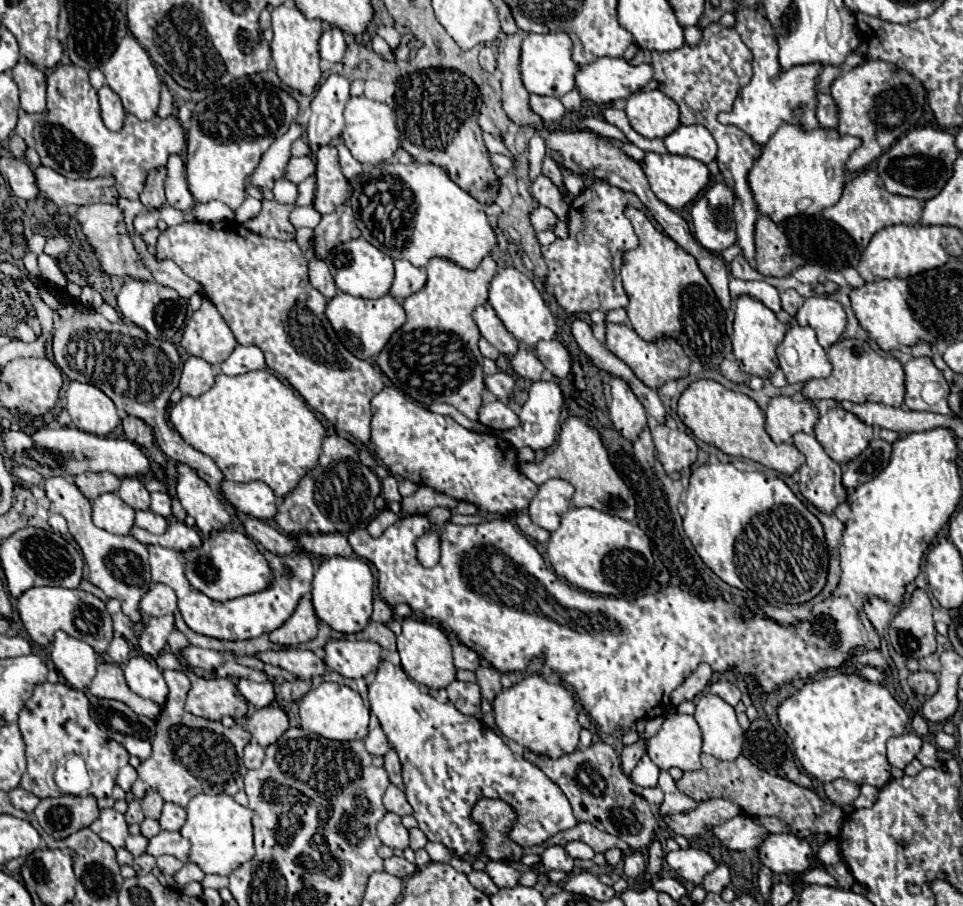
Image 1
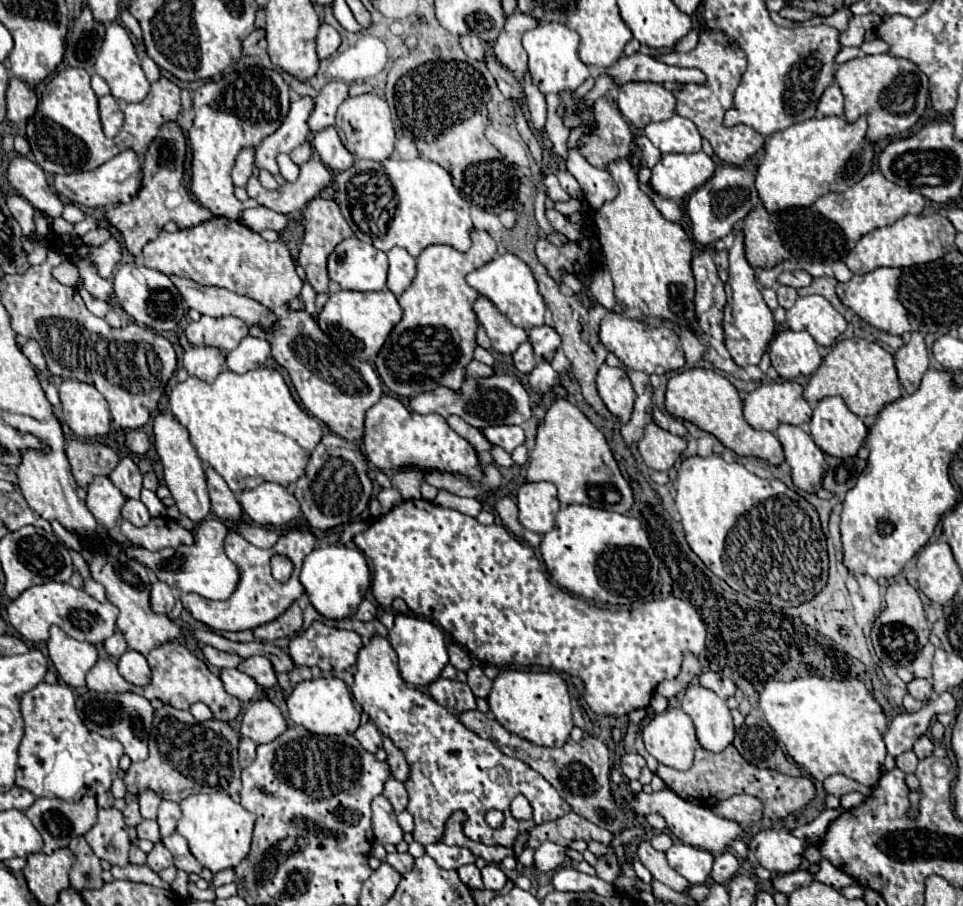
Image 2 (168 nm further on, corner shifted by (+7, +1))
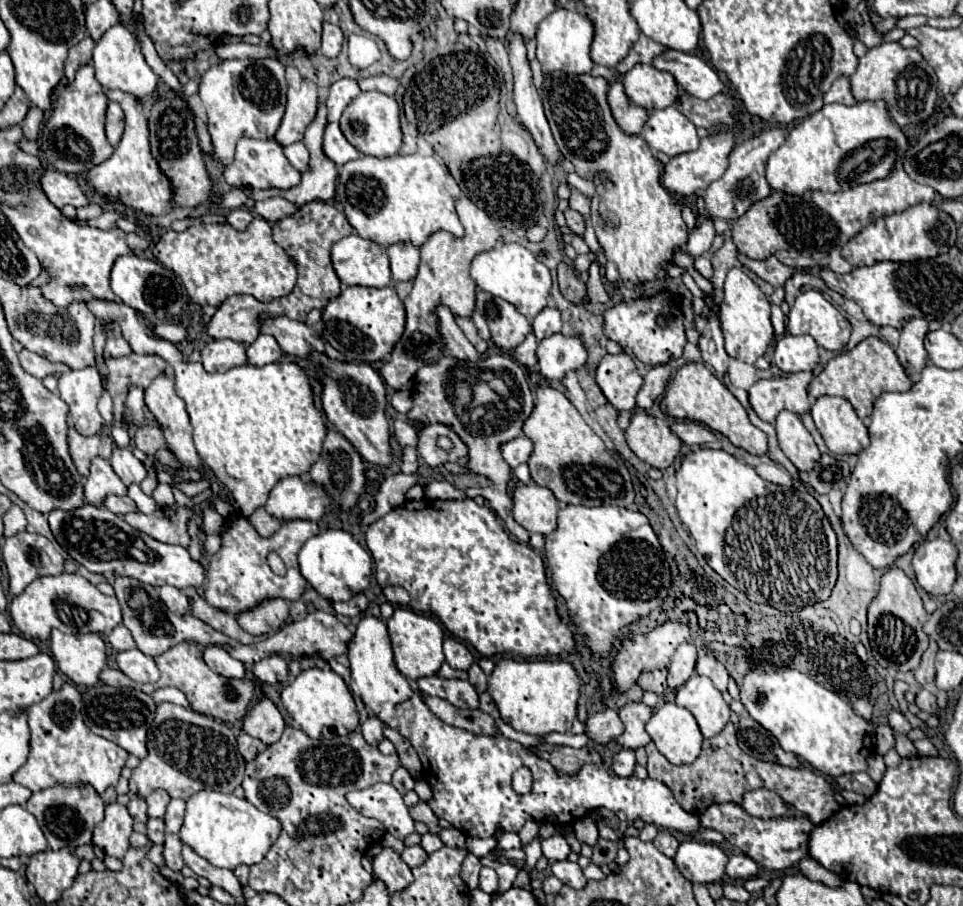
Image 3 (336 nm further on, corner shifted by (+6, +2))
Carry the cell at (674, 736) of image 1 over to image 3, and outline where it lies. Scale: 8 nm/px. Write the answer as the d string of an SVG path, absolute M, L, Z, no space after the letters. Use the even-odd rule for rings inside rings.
M664 702L654 710L646 732L672 764L692 764L704 740L696 718L674 702Z

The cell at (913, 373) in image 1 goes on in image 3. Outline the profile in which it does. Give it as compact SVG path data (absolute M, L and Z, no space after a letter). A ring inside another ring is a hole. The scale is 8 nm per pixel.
M912 318L900 330L900 344L896 356L910 376L918 376L928 362L928 352L924 348L924 338L928 334L928 322L924 318Z

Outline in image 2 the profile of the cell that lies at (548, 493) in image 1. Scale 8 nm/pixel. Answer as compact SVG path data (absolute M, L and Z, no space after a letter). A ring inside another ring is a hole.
M523 483L517 493L519 521L525 529L539 535L547 533L555 525L555 515L559 511L557 487L553 483Z

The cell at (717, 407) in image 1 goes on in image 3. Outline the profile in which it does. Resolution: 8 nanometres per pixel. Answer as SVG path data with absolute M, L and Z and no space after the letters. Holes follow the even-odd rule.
M684 364L674 374L672 382L668 384L668 390L664 398L660 400L660 410L666 416L678 418L678 420L694 420L702 422L708 428L724 434L734 446L744 448L750 454L762 456L768 452L768 438L762 430L758 430L744 410L744 406L738 402L738 398L712 374L712 370L704 364Z

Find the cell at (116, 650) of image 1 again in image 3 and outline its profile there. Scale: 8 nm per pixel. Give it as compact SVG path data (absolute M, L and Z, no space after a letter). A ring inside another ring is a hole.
M124 624L116 626L116 628L112 630L112 634L110 634L108 640L110 640L112 648L116 648L118 652L122 652L122 650L130 650L130 648L136 646L136 644L134 644L134 638L132 638L132 634L130 634L130 630L128 630Z

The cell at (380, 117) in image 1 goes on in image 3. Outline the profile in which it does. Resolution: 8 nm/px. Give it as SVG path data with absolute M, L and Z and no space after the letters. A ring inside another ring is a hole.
M362 92L358 98L354 98L346 106L340 118L340 128L348 138L348 142L368 156L376 156L376 158L394 156L402 146L398 102L392 96L386 96L382 92Z

